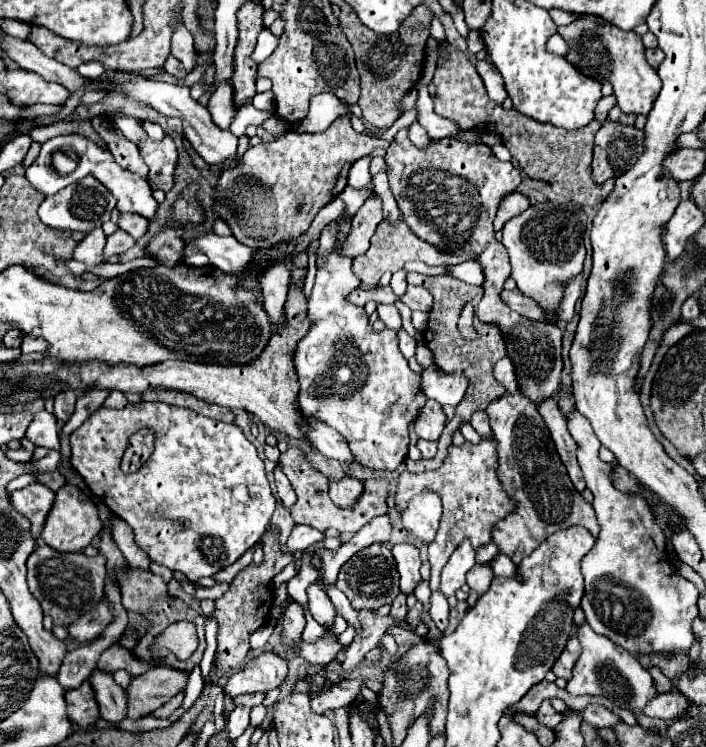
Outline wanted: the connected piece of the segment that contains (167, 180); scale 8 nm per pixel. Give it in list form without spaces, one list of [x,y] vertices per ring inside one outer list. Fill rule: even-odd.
[[[147,137],[145,141],[139,143],[139,151],[143,161],[149,167],[149,173],[147,173],[149,187],[169,191],[173,185],[173,173],[177,167],[175,141],[171,137],[165,137],[163,143],[157,143]]]

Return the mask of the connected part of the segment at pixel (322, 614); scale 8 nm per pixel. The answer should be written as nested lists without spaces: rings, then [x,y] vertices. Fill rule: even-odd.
[[[311,583],[307,587],[307,597],[309,597],[309,613],[311,617],[321,623],[321,625],[331,625],[335,619],[335,607],[323,587],[319,583]]]

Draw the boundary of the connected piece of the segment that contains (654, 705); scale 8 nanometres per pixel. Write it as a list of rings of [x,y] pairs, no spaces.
[[[671,691],[671,693],[655,695],[645,705],[645,715],[665,719],[665,721],[675,721],[679,715],[683,715],[687,707],[689,707],[689,699],[683,697],[679,691]]]

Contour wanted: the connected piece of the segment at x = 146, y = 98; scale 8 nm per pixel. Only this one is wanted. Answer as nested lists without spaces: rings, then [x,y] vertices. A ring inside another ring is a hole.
[[[117,73],[111,79],[119,81],[119,85],[113,91],[119,91],[119,93],[123,93],[123,95],[139,101],[139,103],[151,105],[153,109],[157,109],[165,117],[179,117],[183,121],[183,129],[185,129],[185,135],[187,135],[189,143],[195,147],[195,151],[201,155],[201,159],[205,163],[215,165],[221,171],[227,171],[227,169],[233,169],[233,167],[241,165],[241,161],[237,157],[239,139],[229,129],[219,129],[213,123],[211,113],[207,111],[207,107],[203,107],[203,105],[199,105],[197,101],[191,99],[187,87],[169,85],[169,83],[157,83],[157,81],[149,81],[143,75],[129,75],[129,73]]]

